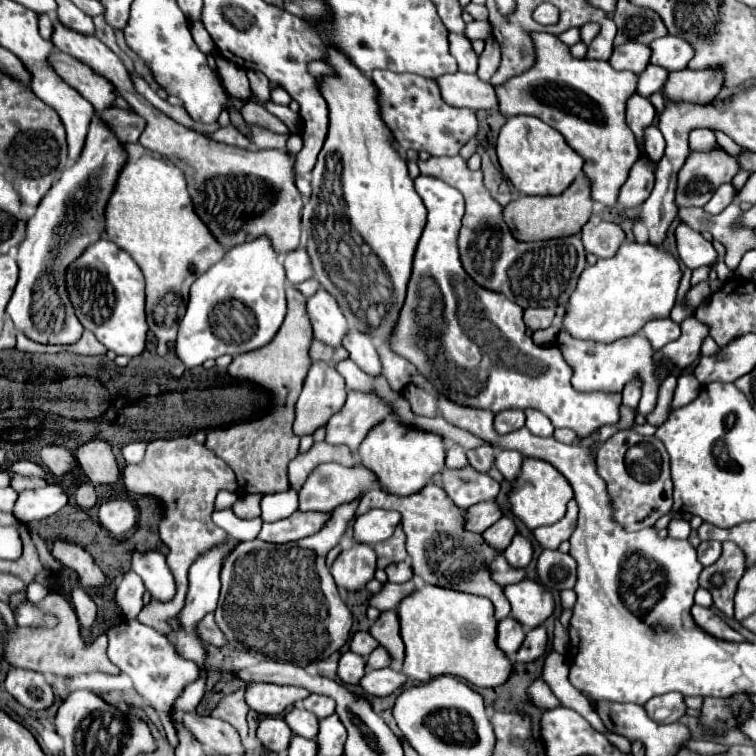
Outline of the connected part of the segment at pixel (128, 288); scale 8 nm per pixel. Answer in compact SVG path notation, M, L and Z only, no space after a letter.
M99 240L93 246L89 246L83 252L83 256L79 256L79 262L75 262L71 270L67 270L67 288L79 322L83 324L83 328L91 330L107 350L125 356L139 356L145 350L149 330L145 318L145 278L137 262L123 248L119 248L109 240Z

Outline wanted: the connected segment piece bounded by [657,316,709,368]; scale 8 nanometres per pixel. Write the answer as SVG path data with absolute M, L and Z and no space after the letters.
M695 316L681 322L681 338L673 340L657 352L657 358L671 358L679 368L687 368L699 356L703 340L709 336L709 326Z

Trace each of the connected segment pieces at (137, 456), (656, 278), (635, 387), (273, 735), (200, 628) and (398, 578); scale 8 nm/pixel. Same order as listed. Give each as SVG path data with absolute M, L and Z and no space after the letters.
M131 442L131 444L127 444L125 448L123 448L123 456L125 456L125 460L129 462L129 464L139 464L141 460L143 460L143 456L145 456L145 442Z
M625 242L617 256L597 260L597 264L583 270L569 298L563 326L575 338L595 342L615 342L637 334L649 320L669 316L675 306L679 280L681 268L671 252L651 242Z
M635 380L635 382L631 382L631 384L625 386L625 390L623 390L623 404L637 412L639 400L641 400L641 390L639 390L639 382Z
M269 716L263 718L259 728L257 728L257 738L263 742L263 746L267 750L273 752L281 752L287 750L289 740L291 740L291 728L287 726L287 722L281 716Z
M209 612L199 624L197 624L197 636L207 642L207 644L213 644L213 646L223 646L225 644L225 638L223 638L223 632L215 626L215 620L213 620L213 612Z
M407 562L391 564L391 566L385 568L385 572L387 572L387 576L389 576L389 582L397 582L397 584L407 582L407 580L411 580L411 576L413 576L413 570L411 570L411 566L409 566Z

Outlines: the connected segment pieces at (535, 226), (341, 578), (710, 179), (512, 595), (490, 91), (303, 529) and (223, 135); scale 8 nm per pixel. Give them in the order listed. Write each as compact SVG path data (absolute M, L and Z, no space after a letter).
M581 174L565 192L559 196L521 196L513 202L509 202L503 210L505 222L519 240L537 242L537 240L551 240L551 238L563 238L581 232L583 224L589 220L593 208L591 198L591 182L585 174Z
M353 544L349 550L343 550L339 554L339 558L333 562L331 566L331 576L335 578L335 584L347 592L357 592L357 590L363 590L365 584L369 580L373 580L373 574L375 574L375 552L369 544Z
M715 148L711 154L699 154L689 152L683 168L677 174L677 190L675 190L675 204L677 208L693 208L693 206L705 206L713 192L725 184L731 182L731 178L739 172L739 162L727 154L723 148Z
M523 580L505 586L505 594L511 602L511 616L527 628L537 628L555 612L553 594L537 580Z
M455 72L437 78L437 82L443 90L443 100L451 106L471 110L491 110L497 106L495 88L489 82L483 82L477 74Z
M295 512L289 518L277 520L277 522L265 522L259 540L271 542L271 544L285 544L293 540L301 540L305 536L311 536L319 532L323 522L329 518L329 514L319 514L319 512Z
M225 126L225 128L219 128L219 130L215 130L213 134L207 134L209 138L213 138L213 140L219 140L219 142L225 142L225 144L233 144L233 146L239 146L239 148L249 148L251 146L251 142L249 142L249 138L245 138L235 126Z

